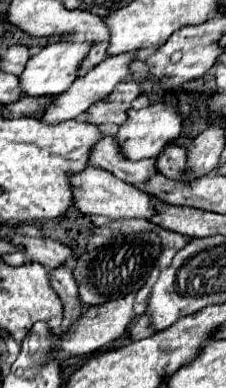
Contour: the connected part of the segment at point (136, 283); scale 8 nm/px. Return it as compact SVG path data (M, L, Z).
M122 233L108 239L106 245L82 253L74 261L72 275L78 283L78 295L82 305L102 305L104 301L136 293L148 281L158 257L162 253L162 241L156 239L156 233Z

